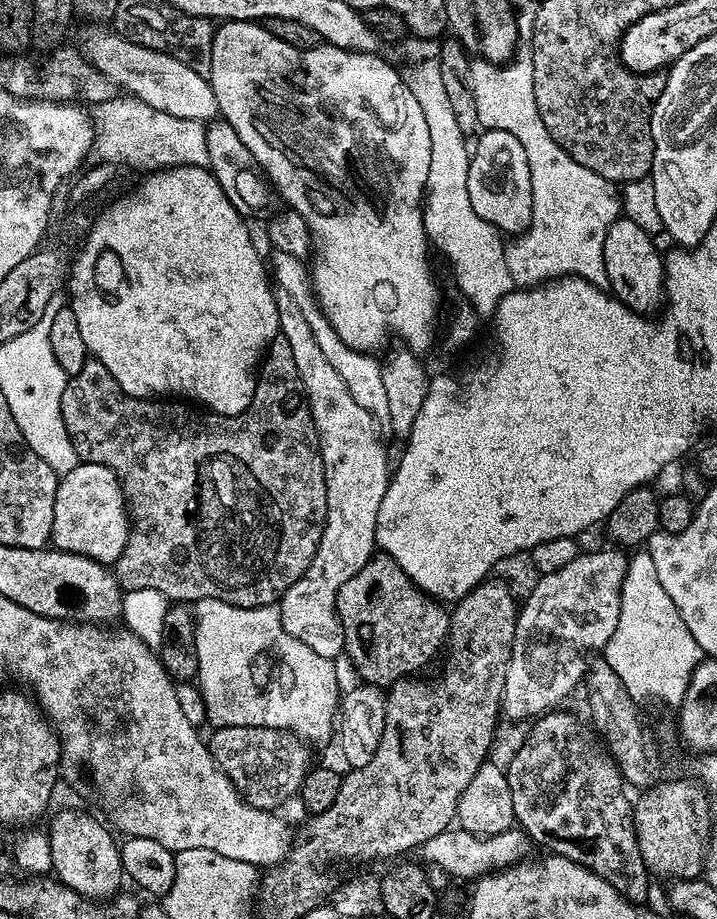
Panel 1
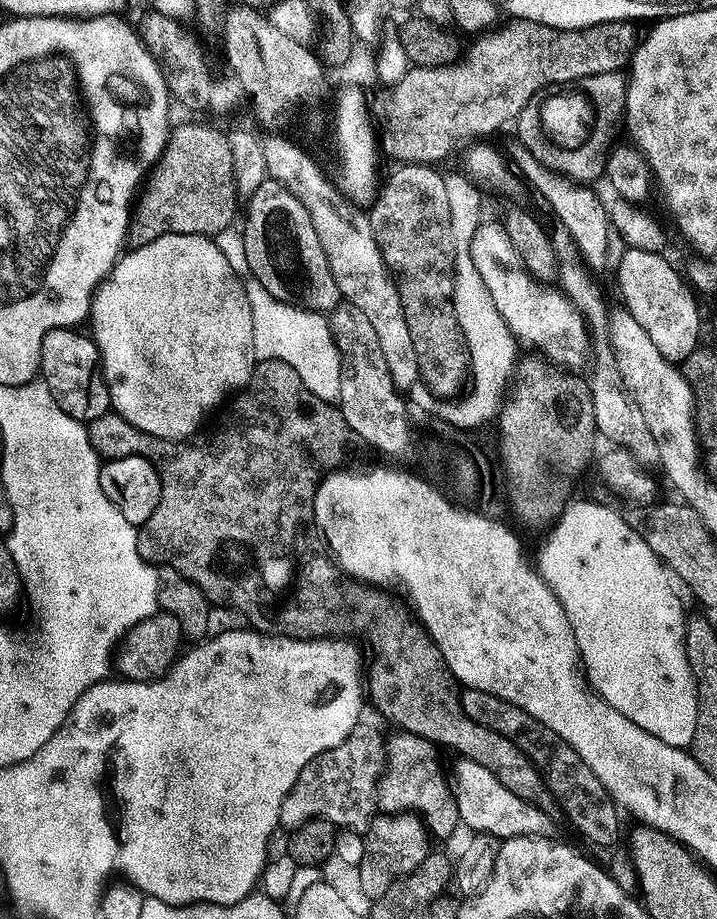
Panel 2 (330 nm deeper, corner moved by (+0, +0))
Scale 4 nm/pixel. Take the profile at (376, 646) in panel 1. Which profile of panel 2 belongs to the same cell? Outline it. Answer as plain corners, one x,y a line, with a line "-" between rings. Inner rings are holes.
401,730
393,731
393,736
387,737
387,748
385,750
384,770
377,782
376,807
381,813
391,814
394,812
411,812
419,814
423,818
425,827
433,837
444,840
447,836
452,836
456,828
461,827
458,806
456,805
456,793
453,785
444,777
444,768
440,765
441,749
431,743
426,738
418,734
403,732

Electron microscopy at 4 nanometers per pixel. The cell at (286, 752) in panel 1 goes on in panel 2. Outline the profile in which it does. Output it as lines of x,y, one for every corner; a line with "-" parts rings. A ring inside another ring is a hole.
367,722
357,724
344,742
316,755
303,767
290,794
283,800
279,814
280,828
291,832
306,821
319,818
338,828
359,833
367,831
378,810
377,782
384,770
386,748
385,735
376,727

